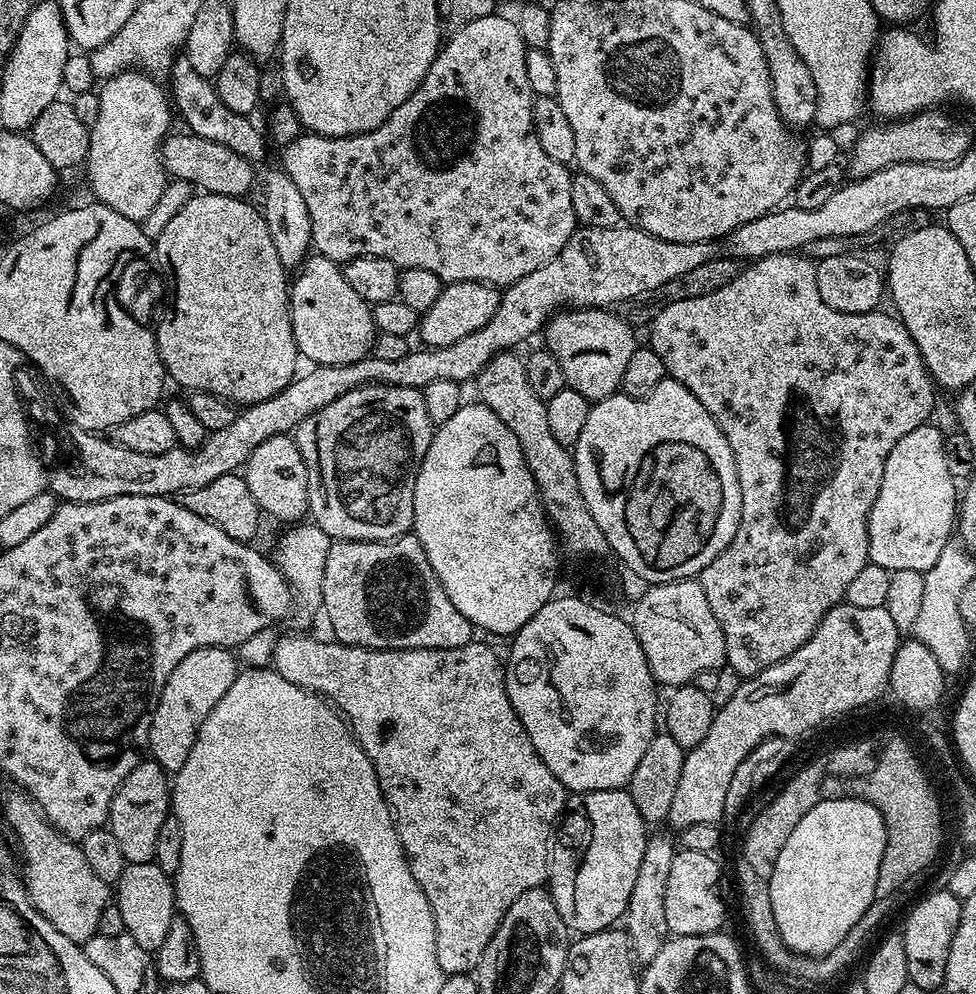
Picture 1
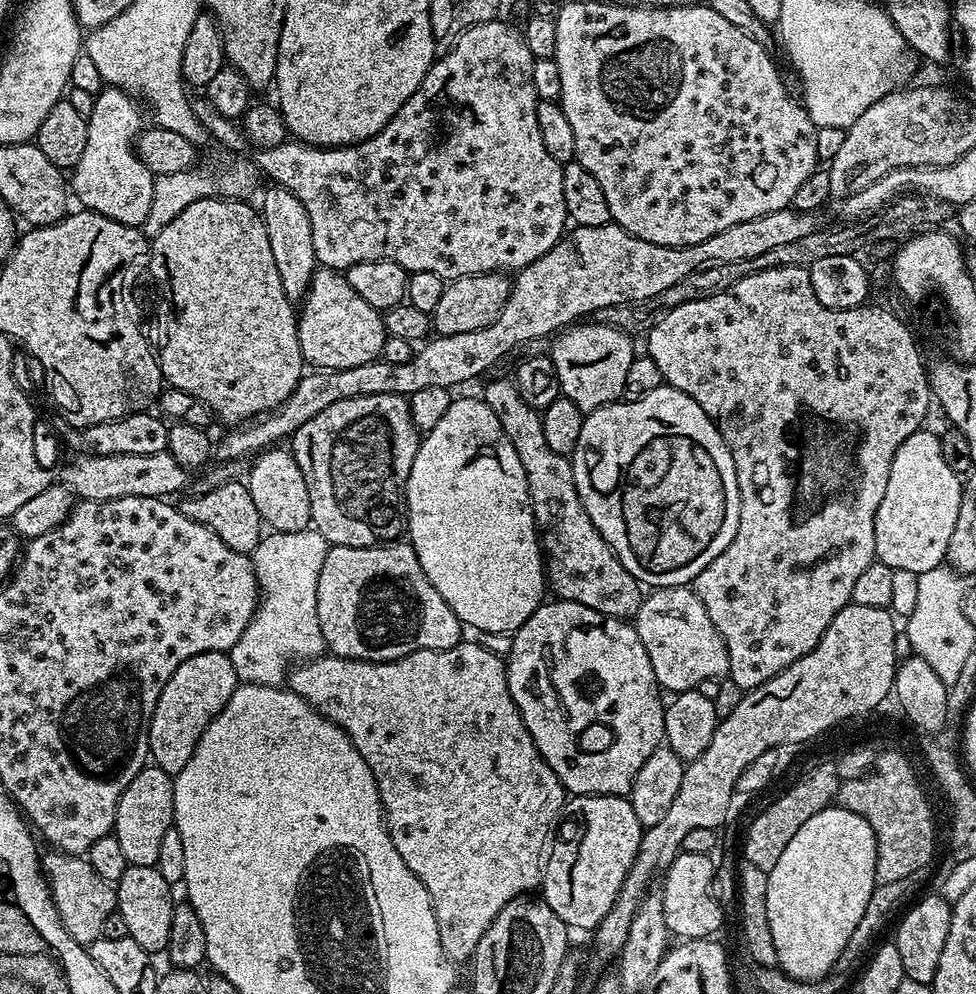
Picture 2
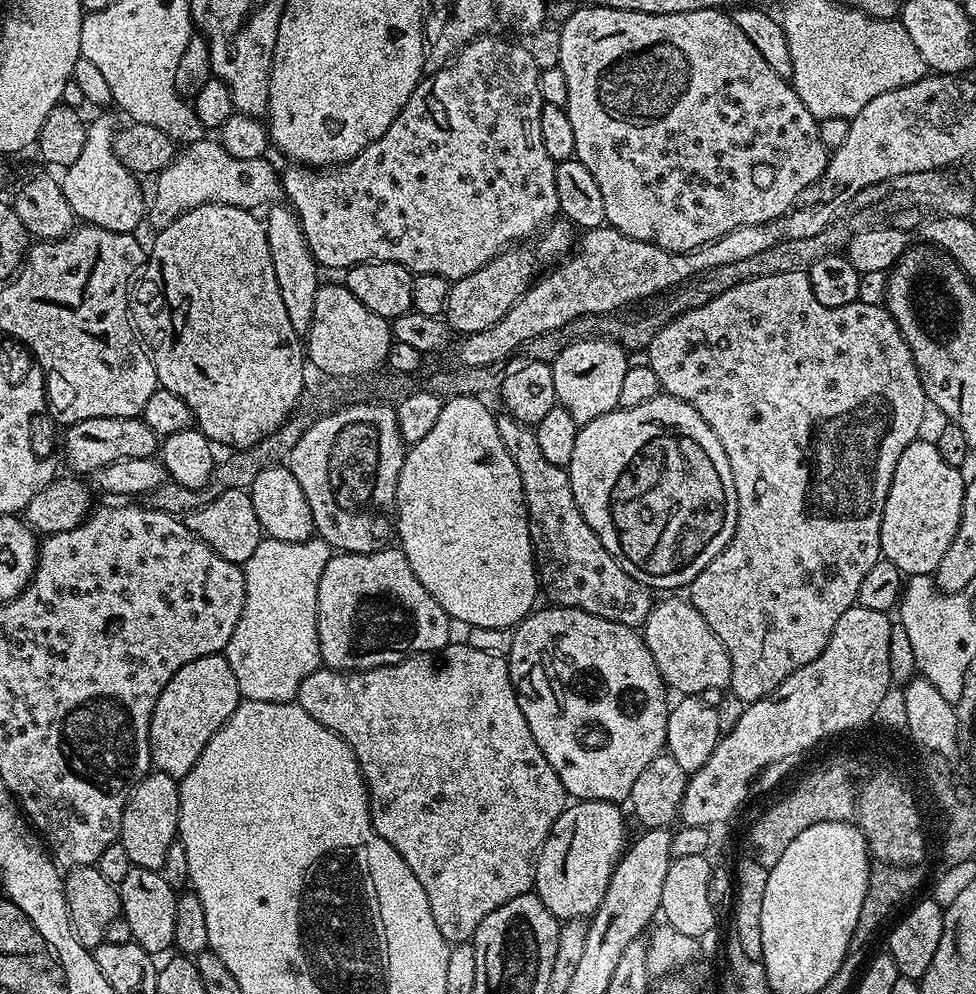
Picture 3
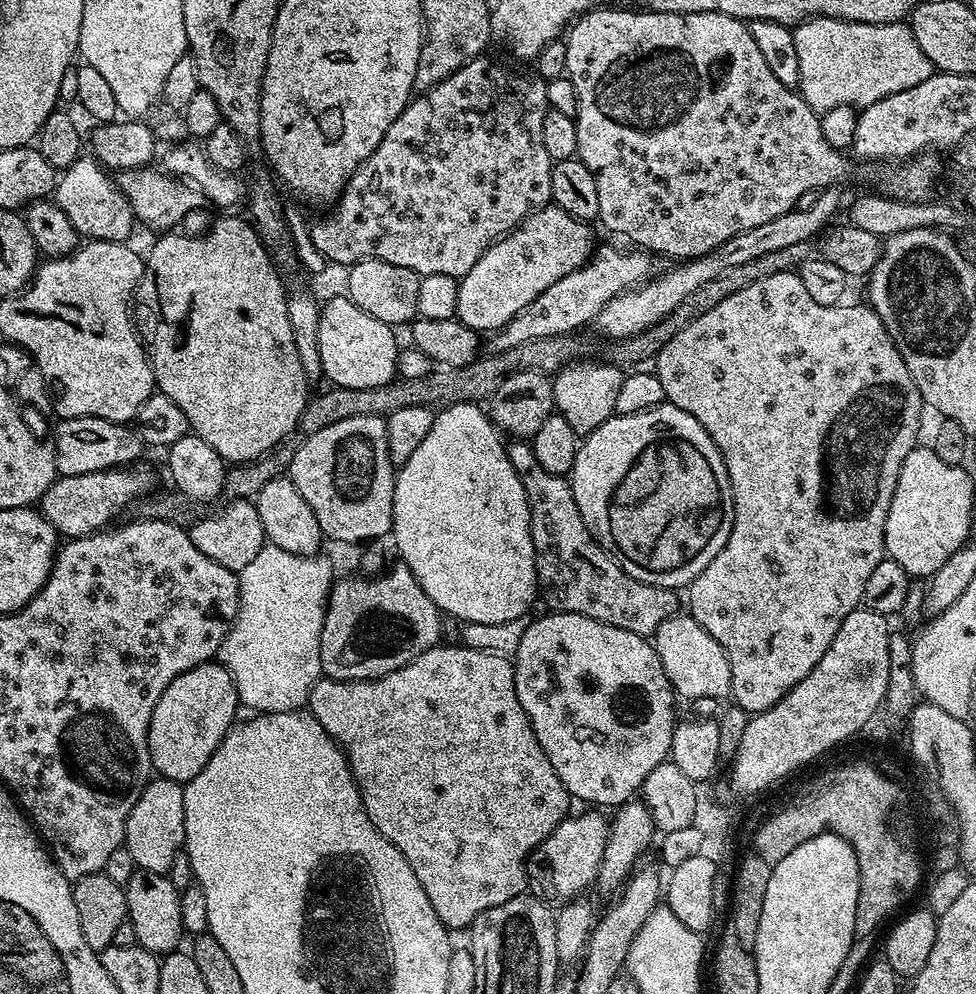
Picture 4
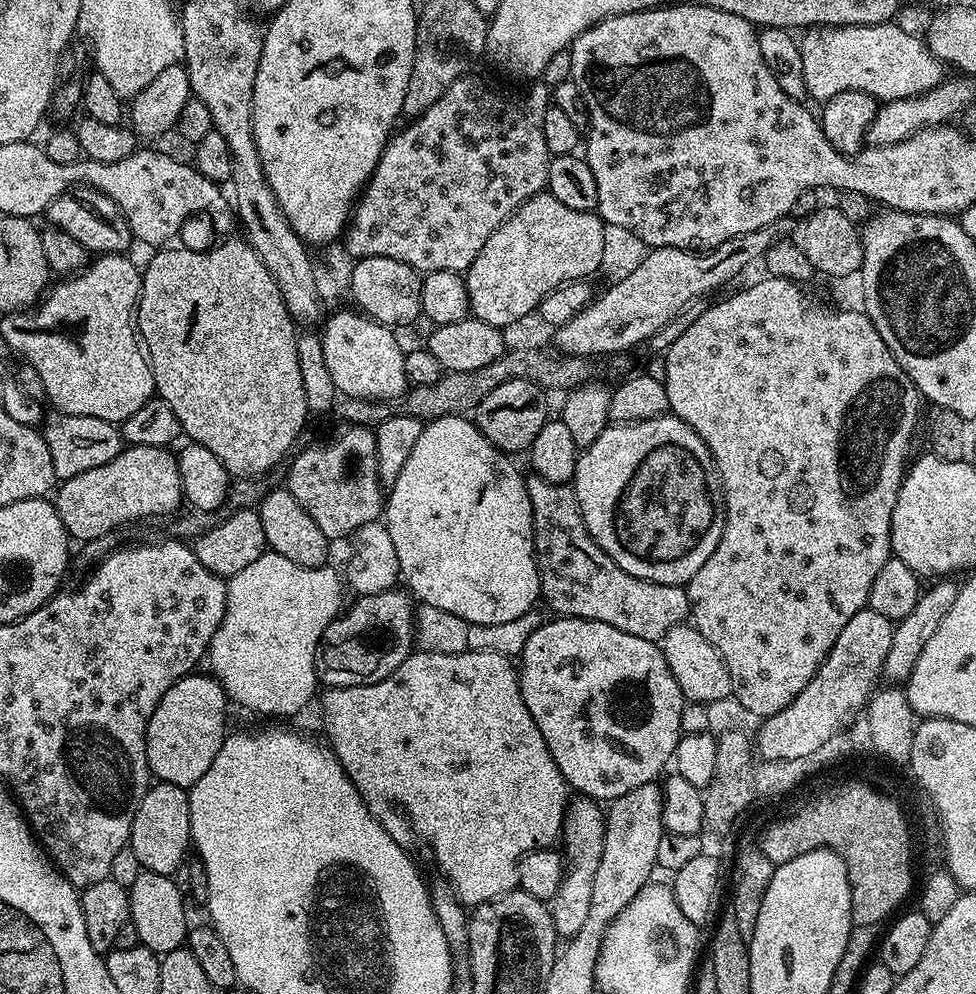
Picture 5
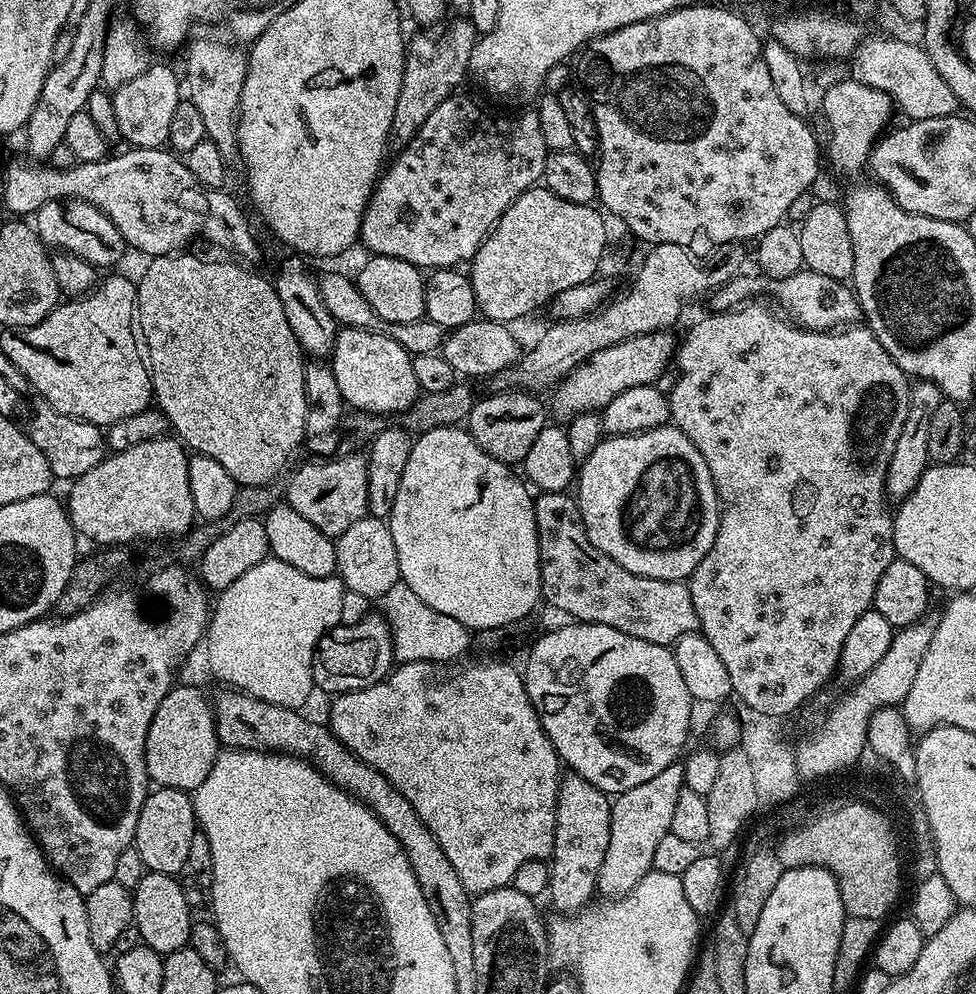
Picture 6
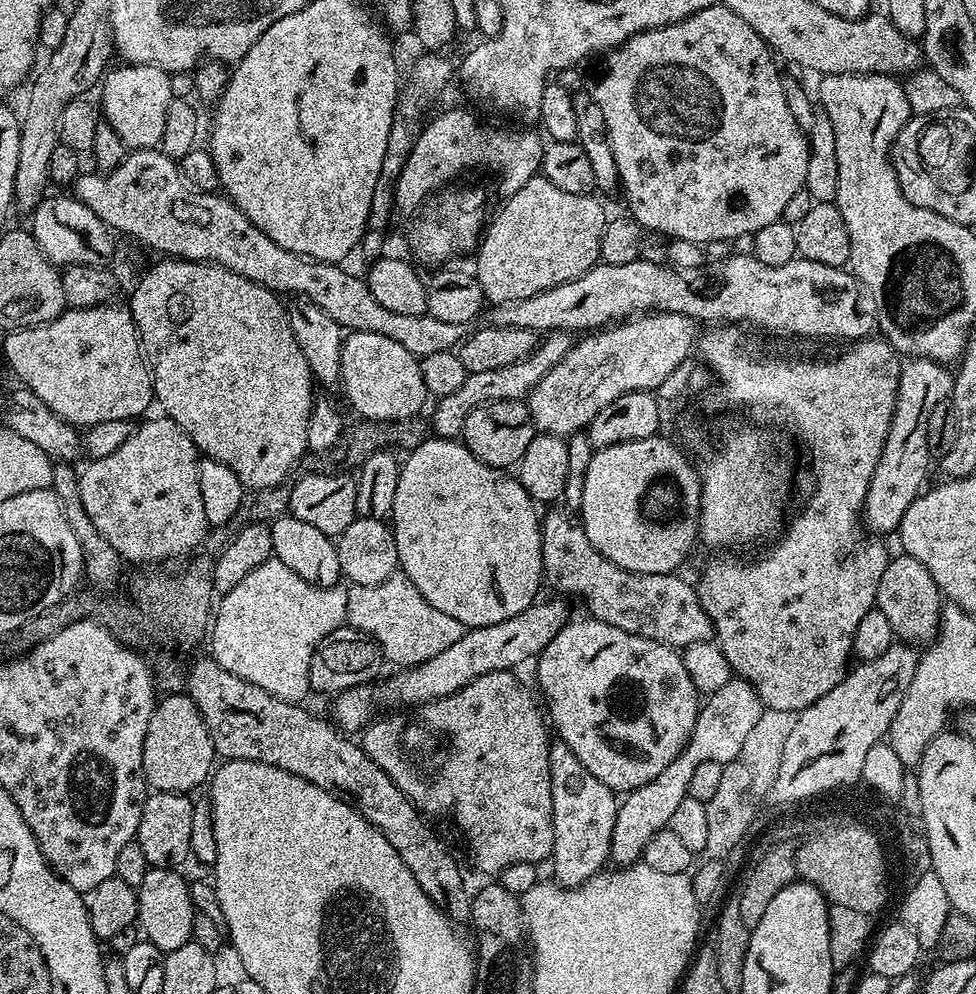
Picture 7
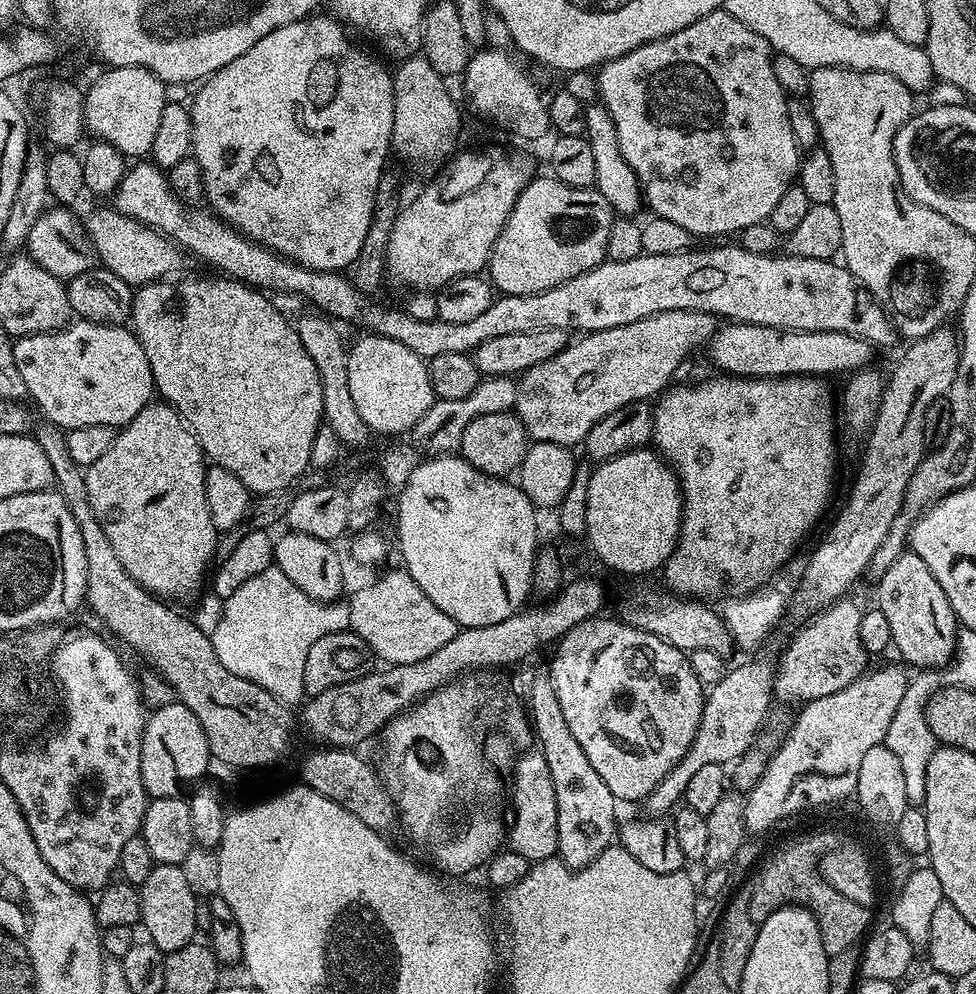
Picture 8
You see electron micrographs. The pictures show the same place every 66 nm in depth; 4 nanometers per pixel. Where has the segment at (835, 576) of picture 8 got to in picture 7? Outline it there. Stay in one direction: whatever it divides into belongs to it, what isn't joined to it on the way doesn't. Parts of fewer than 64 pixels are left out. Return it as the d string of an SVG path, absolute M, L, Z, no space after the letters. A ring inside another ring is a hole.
M912 358L901 367L894 418L890 422L888 437L882 446L878 464L874 466L874 474L870 478L870 486L864 499L862 524L869 533L895 533L906 510L925 487L924 479L928 476L930 463L926 438L928 416L934 410L934 406L938 406L938 402L951 397L952 378L953 373L937 360Z

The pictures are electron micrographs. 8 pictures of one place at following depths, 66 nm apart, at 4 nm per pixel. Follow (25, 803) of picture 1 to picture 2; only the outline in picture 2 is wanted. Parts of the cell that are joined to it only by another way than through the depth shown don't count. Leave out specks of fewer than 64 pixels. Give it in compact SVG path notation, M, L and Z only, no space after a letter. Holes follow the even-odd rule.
M59 850L49 851L49 856L45 855L42 860L42 867L48 878L48 888L52 891L52 901L60 915L62 926L74 942L82 945L92 944L102 936L102 926L106 923L106 918L116 911L116 890L113 881L99 876L94 871L94 866L83 855L69 856Z

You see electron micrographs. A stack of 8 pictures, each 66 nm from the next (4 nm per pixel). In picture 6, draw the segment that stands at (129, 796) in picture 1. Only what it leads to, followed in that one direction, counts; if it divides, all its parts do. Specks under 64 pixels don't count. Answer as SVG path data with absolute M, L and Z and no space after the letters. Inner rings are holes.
M156 786L149 791L146 802L142 802L142 814L138 814L134 846L147 871L179 877L187 869L190 842L197 830L196 811L191 795L182 788Z

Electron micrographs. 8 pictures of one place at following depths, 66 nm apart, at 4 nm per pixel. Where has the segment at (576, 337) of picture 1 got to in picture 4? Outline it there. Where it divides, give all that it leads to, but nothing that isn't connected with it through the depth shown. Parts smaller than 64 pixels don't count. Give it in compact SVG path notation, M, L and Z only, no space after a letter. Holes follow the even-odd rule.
M596 358L574 360L551 377L552 403L555 411L564 416L566 422L570 422L570 430L574 430L577 437L588 436L594 430L598 430L598 426L602 426L602 422L606 422L610 417L616 415L618 390L622 390L624 377L625 373L614 364L606 364Z

